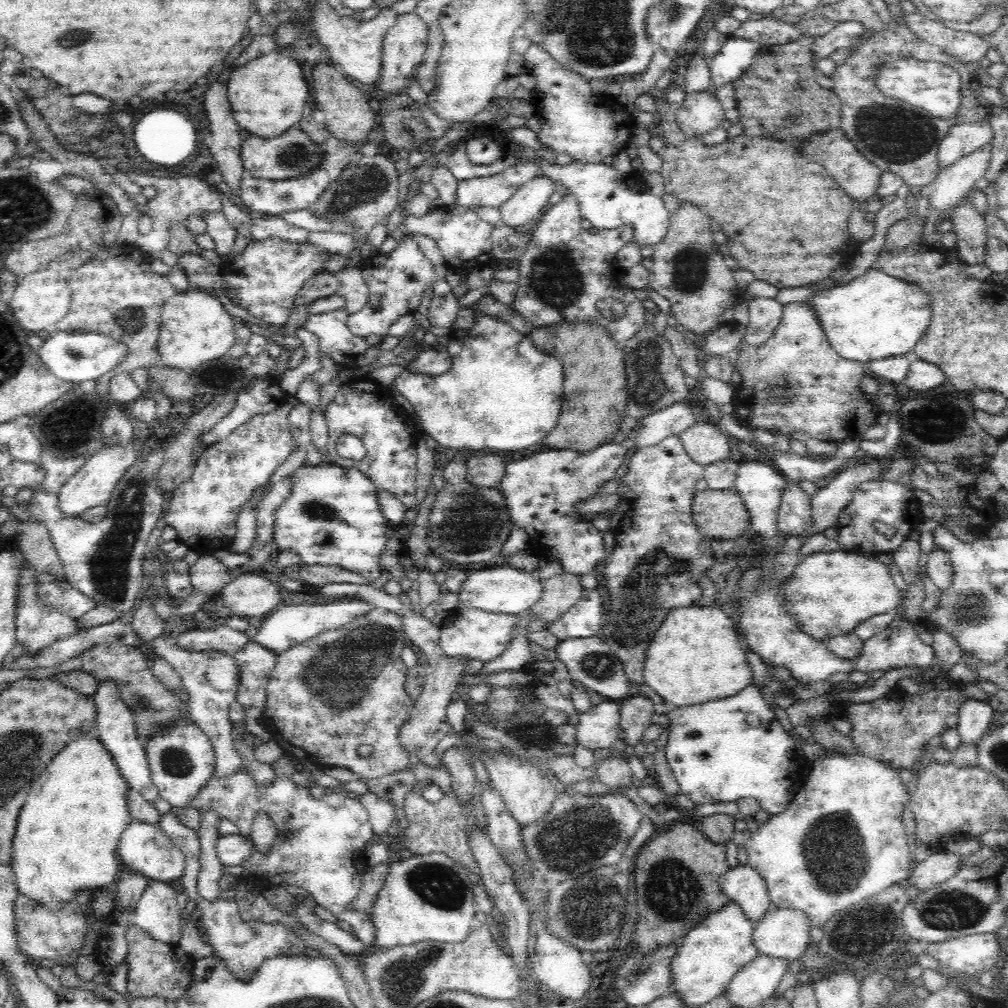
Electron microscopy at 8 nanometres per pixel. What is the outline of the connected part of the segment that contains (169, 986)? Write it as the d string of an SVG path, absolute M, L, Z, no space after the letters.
M131 926L127 930L126 988L133 999L158 997L178 1003L188 992L194 958L183 952L178 944L166 944L154 940L141 928Z

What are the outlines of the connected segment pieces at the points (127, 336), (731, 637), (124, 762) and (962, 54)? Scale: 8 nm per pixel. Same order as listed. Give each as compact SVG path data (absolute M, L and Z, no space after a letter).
M104 249L94 253L94 258L86 262L80 268L73 270L67 278L71 290L71 303L66 316L57 324L57 331L62 332L96 332L111 336L112 339L124 342L128 347L127 357L110 374L102 375L97 378L95 390L108 396L108 382L116 372L132 371L134 368L146 368L154 365L154 360L158 356L158 342L160 342L161 314L164 303L171 296L177 293L177 290L169 282L167 276L154 274L151 270L150 262L134 260L132 256L126 254L112 254L110 249Z
M690 605L672 609L668 620L660 625L660 630L649 642L644 667L644 685L648 685L663 698L664 704L680 708L692 704L703 704L736 696L752 685L753 671L744 656L746 651L739 630L720 607Z
M113 682L98 684L97 690L92 695L92 700L96 702L96 709L98 709L98 716L96 716L98 739L102 741L104 749L110 752L112 759L116 761L116 766L129 784L129 788L140 793L150 804L154 804L161 796L152 778L148 755L146 755L146 750L134 731L136 730L135 718L133 718L131 710L119 699L116 684Z
M920 12L904 17L918 38L935 44L942 52L948 53L964 64L972 67L986 57L989 50L987 38L948 28L941 22L924 18Z

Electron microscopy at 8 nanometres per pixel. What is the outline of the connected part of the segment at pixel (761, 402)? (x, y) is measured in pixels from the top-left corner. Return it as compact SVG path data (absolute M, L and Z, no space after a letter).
M811 298L784 303L781 321L774 335L760 350L744 345L739 350L738 362L736 370L742 380L733 395L732 404L742 427L764 428L771 433L779 430L788 435L792 434L792 430L801 430L808 436L838 444L848 438L861 437L864 430L876 420L876 408L858 389L858 382L867 375L866 366L855 360L846 360L832 349L811 306Z

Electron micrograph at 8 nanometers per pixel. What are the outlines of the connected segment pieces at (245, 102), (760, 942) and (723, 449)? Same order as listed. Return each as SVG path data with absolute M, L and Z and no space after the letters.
M277 49L234 70L226 86L238 126L246 128L250 134L264 138L280 136L288 128L298 124L312 92L304 80L300 64Z
M774 908L757 921L753 943L760 955L799 961L812 944L810 932L813 927L803 910Z
M706 415L699 416L698 422L679 437L688 456L703 467L732 458L730 436Z

